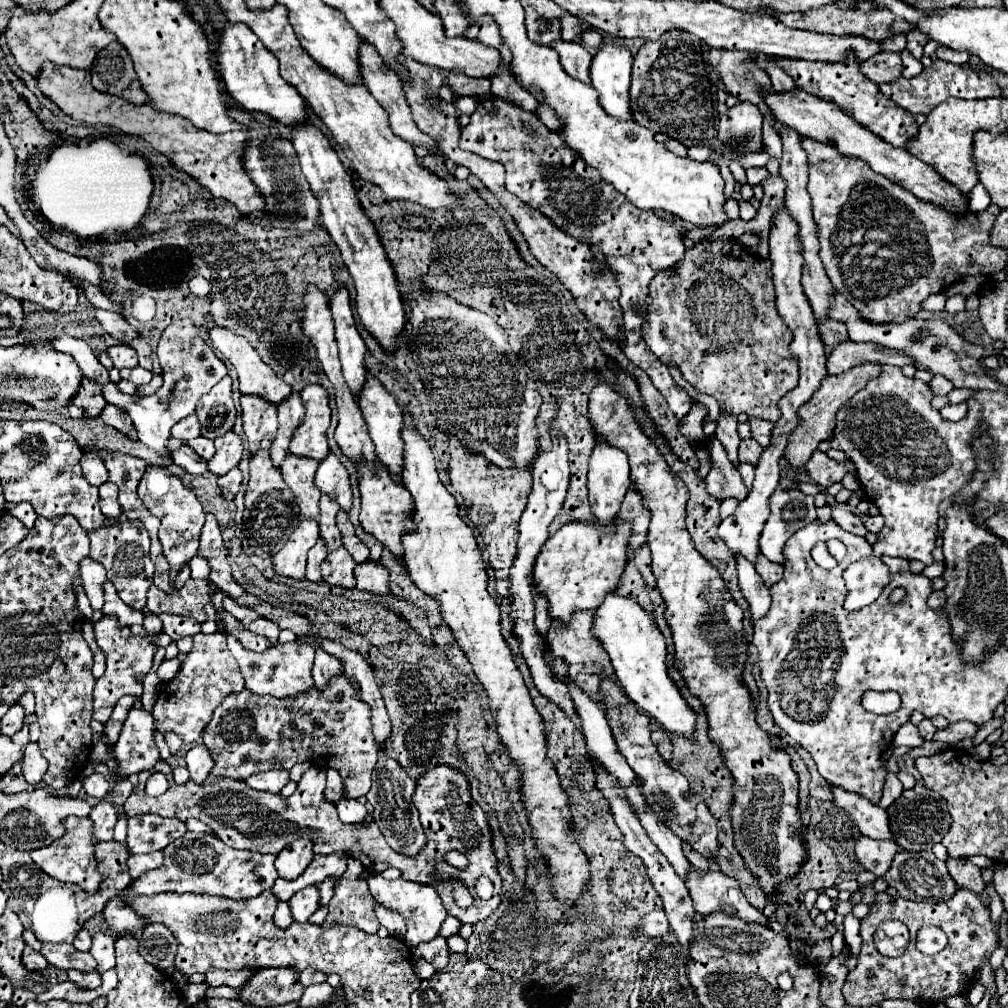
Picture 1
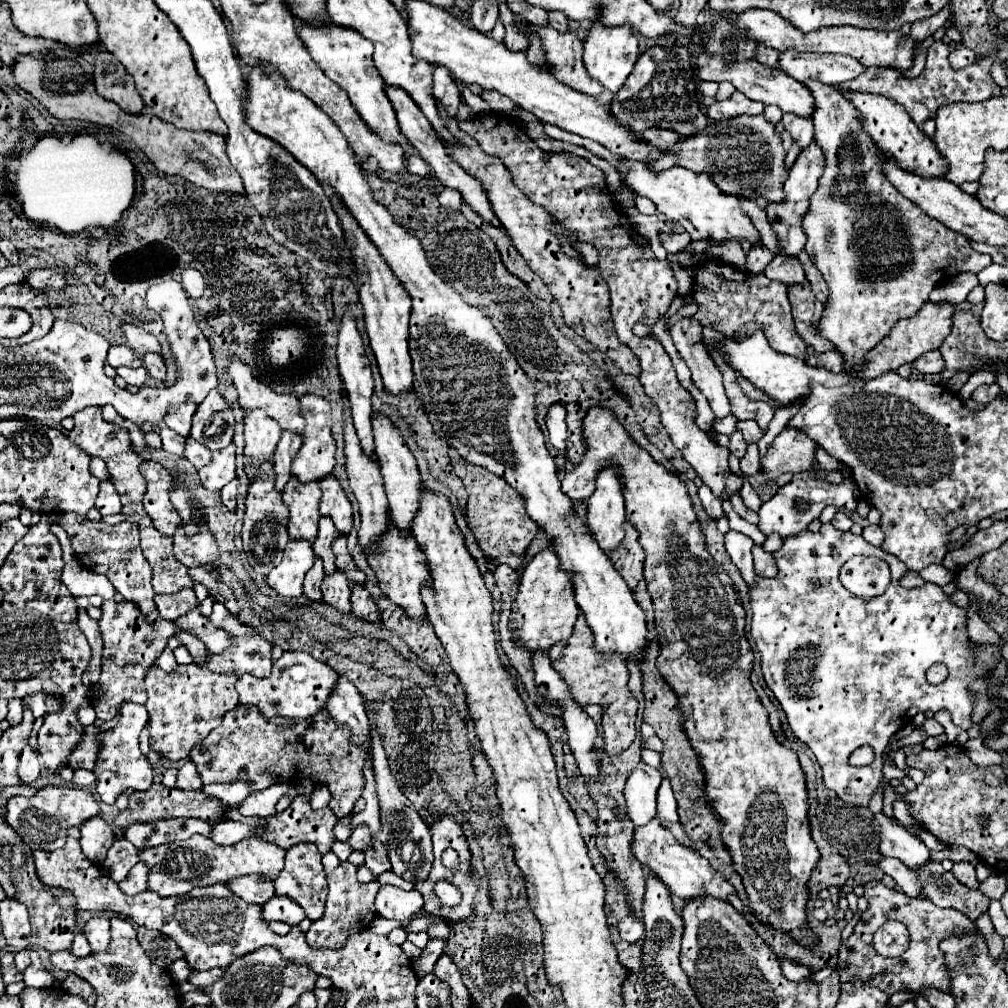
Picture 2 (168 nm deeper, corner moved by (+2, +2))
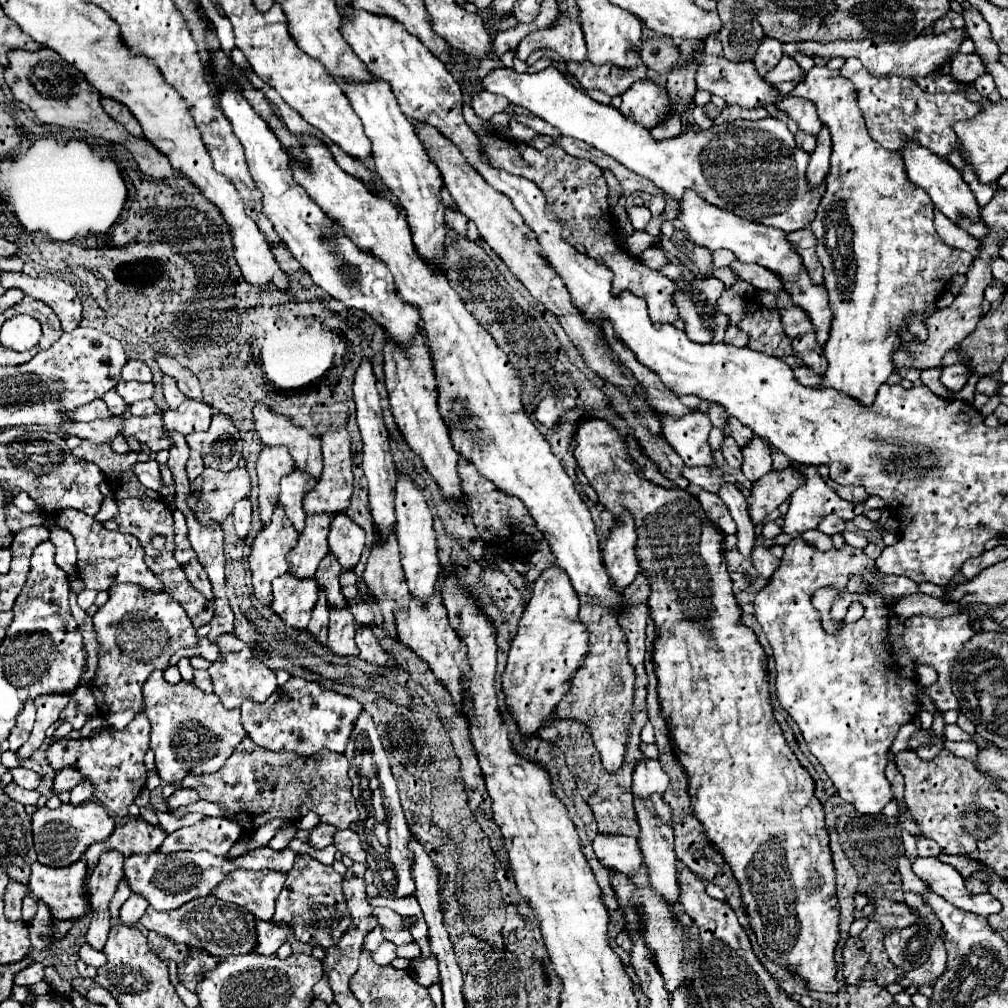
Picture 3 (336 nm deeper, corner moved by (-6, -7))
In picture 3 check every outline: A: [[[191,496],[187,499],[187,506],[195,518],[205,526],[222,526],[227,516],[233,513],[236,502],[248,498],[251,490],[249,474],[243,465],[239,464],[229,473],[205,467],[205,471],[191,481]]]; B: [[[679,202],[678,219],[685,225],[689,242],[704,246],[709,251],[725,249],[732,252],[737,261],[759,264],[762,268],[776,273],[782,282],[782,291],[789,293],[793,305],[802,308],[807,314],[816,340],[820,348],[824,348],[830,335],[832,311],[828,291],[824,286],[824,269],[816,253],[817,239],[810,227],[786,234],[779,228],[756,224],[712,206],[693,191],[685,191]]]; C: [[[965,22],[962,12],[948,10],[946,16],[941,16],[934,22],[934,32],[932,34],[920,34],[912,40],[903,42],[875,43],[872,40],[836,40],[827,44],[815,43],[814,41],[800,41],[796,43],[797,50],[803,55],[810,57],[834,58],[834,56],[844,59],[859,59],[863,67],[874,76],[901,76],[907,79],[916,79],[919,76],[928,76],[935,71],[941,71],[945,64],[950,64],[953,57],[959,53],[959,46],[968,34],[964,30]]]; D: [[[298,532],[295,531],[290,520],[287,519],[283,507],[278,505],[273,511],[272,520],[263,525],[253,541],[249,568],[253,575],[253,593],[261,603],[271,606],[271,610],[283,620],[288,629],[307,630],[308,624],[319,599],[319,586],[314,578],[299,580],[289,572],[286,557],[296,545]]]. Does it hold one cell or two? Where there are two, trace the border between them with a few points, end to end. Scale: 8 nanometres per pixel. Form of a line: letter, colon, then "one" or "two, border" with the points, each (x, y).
A: one
B: two, border (787, 234), (786, 240), (801, 259), (801, 263), (810, 279), (815, 284), (823, 285)
C: two, border (963, 28), (951, 28), (944, 32), (933, 34)
D: two, border (288, 572), (279, 575), (272, 581), (270, 605)

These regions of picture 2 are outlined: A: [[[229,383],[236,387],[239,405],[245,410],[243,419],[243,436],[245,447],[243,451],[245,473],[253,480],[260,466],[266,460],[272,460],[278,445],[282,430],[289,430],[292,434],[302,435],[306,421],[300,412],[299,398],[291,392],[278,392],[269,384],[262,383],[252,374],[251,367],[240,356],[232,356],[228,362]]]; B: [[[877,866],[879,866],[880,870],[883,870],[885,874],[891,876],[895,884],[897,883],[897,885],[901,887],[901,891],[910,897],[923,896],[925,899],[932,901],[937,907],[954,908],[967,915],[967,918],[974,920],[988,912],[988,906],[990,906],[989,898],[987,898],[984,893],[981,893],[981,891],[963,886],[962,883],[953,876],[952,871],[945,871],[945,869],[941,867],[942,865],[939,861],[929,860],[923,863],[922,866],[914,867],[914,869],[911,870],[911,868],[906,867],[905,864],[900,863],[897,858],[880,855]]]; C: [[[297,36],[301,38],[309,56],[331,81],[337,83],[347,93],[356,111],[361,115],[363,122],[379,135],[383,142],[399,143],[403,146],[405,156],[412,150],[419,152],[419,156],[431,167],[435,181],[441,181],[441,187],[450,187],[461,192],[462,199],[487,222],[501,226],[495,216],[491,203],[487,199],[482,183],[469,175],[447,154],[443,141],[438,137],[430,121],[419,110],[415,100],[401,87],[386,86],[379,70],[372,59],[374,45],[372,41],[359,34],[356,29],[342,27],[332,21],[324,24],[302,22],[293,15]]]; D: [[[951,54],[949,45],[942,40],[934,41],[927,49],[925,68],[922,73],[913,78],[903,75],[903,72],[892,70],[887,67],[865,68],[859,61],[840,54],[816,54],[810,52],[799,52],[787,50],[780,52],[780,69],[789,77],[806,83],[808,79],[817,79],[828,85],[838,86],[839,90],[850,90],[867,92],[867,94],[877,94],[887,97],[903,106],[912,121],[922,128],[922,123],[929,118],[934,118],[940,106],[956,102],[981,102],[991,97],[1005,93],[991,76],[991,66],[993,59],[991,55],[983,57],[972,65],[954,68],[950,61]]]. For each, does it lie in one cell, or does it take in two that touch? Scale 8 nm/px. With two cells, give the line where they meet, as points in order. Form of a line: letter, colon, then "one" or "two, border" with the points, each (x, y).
A: two, border (246, 412), (257, 407), (266, 412), (282, 429)
B: two, border (911, 870), (916, 875), (923, 895)
C: two, border (385, 85), (383, 90), (395, 112), (398, 127), (414, 149)
D: two, border (866, 69), (856, 77), (842, 82), (838, 86)

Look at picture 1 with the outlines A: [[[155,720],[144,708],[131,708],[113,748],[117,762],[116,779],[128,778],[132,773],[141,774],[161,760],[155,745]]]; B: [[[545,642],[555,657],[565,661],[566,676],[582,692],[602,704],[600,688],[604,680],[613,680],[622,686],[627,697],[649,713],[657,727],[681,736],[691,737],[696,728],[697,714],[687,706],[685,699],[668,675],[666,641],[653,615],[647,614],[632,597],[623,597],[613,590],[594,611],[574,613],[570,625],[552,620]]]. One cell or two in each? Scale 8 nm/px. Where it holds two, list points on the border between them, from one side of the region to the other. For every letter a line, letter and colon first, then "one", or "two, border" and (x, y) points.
A: one
B: two, border (594, 611), (591, 619), (591, 634), (608, 656), (613, 672), (620, 684)

